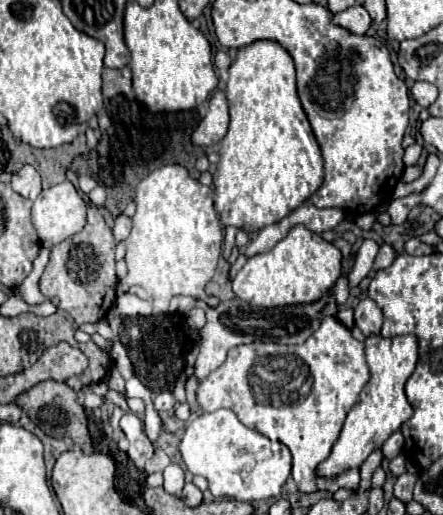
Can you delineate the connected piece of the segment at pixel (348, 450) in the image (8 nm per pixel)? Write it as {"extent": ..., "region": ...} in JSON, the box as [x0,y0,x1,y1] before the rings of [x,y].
{"extent":[317,336,417,478],"region":[[[369,336],[364,341],[367,362],[371,368],[371,380],[361,390],[359,402],[349,410],[343,430],[329,454],[319,466],[317,476],[321,478],[337,478],[351,468],[361,468],[361,464],[369,458],[371,452],[379,450],[383,442],[399,430],[403,422],[413,416],[413,408],[405,402],[405,380],[411,376],[417,364],[417,338],[413,336],[397,336],[397,338],[381,338]]]}

